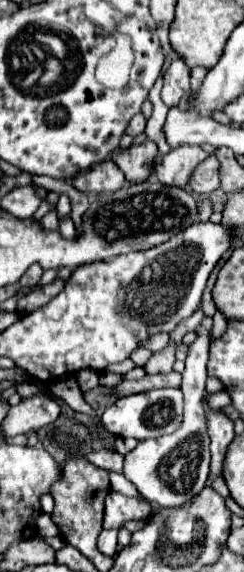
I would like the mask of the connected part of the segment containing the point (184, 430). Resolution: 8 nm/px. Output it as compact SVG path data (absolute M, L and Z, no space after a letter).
M206 316L202 320L202 324L194 330L196 332L196 340L188 346L188 356L186 356L186 370L182 372L182 386L180 390L184 392L184 420L178 426L178 430L174 430L168 436L160 436L160 438L150 438L150 440L142 440L136 450L132 450L126 456L124 462L124 476L136 486L138 494L142 498L146 498L152 506L176 506L182 504L190 498L194 498L194 494L198 494L208 478L210 472L210 436L208 436L208 428L206 428L206 408L202 404L204 400L204 384L206 384L206 362L208 362L208 346L212 340L212 318Z

